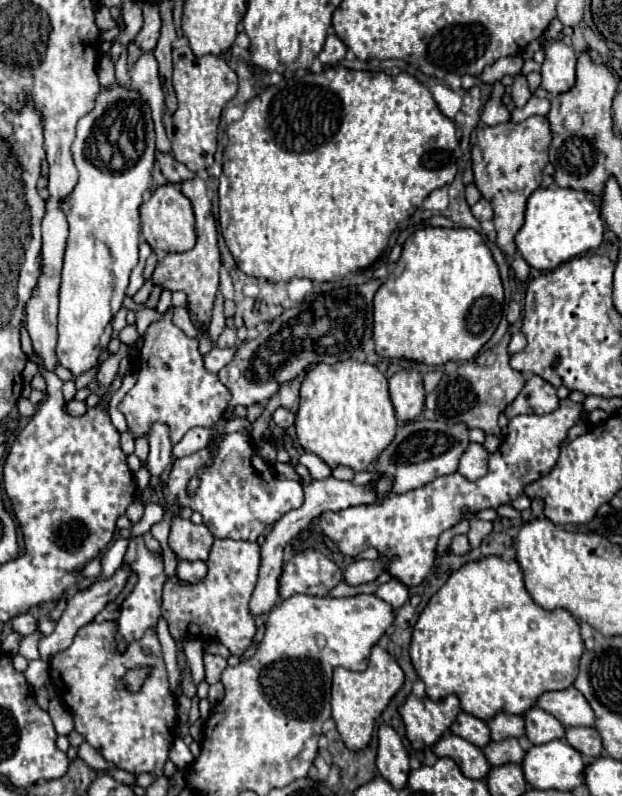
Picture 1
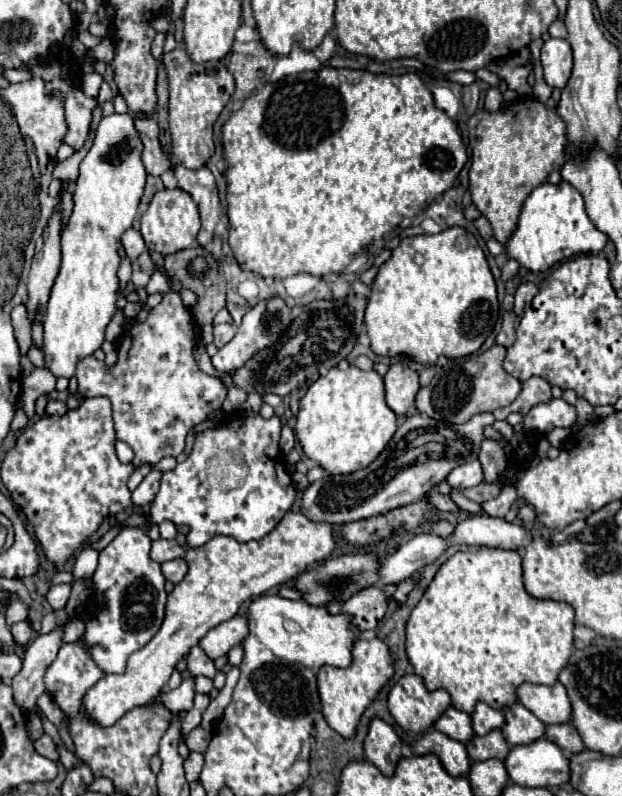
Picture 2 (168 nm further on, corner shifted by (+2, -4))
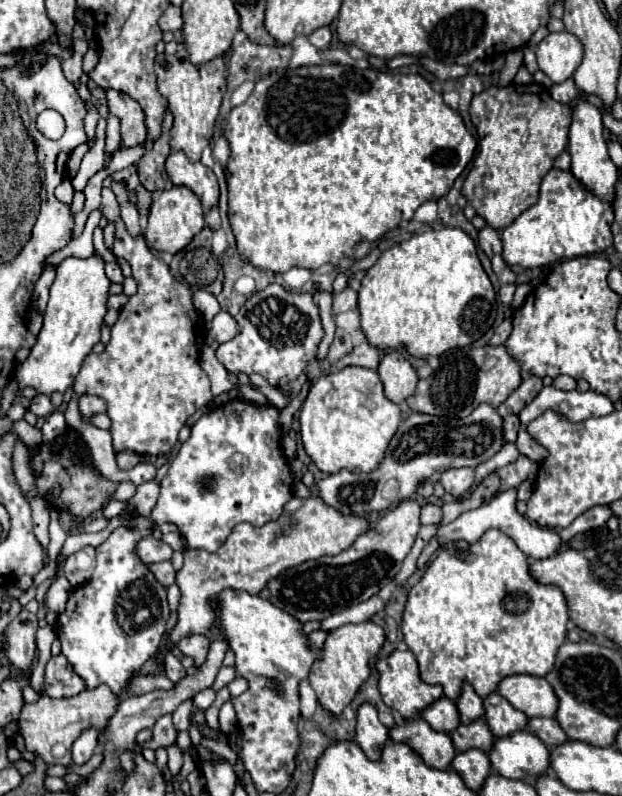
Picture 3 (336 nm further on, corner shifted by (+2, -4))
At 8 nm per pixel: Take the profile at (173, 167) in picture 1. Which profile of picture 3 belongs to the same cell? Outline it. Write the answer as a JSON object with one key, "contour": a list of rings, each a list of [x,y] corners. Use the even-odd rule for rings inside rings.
{"contour":[[[107,90],[107,104],[111,114],[121,118],[121,140],[123,146],[147,146],[147,126],[143,122],[141,106],[123,92]]]}

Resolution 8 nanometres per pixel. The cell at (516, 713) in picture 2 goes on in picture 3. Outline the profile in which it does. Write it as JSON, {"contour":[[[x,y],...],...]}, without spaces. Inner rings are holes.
{"contour":[[[493,692],[483,700],[485,704],[485,720],[495,738],[505,738],[507,734],[515,734],[515,730],[525,730],[529,718],[515,710],[501,694]]]}

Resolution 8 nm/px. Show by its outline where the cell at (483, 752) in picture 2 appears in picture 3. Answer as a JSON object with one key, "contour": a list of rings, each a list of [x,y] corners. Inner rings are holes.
{"contour":[[[479,718],[469,726],[461,724],[457,730],[451,732],[451,738],[453,738],[457,752],[467,752],[469,748],[487,752],[487,750],[491,750],[491,742],[495,742],[495,736],[491,734],[485,718]]]}

